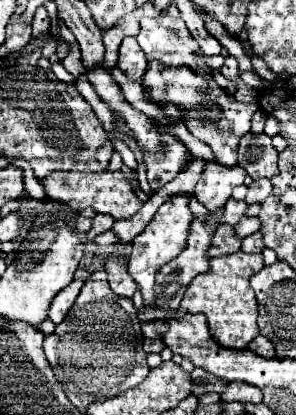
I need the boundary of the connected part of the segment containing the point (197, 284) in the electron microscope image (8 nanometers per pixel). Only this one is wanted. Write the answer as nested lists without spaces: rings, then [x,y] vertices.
[[[243,251],[215,257],[209,261],[209,271],[197,275],[189,283],[185,297],[181,301],[181,311],[185,313],[203,313],[207,315],[211,335],[217,343],[227,349],[245,349],[253,337],[259,335],[257,329],[257,301],[249,285],[253,273],[263,269],[263,255],[249,255]]]

